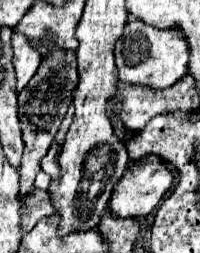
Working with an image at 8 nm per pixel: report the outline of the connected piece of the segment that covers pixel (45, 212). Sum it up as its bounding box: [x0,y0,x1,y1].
[20,187,54,233]

